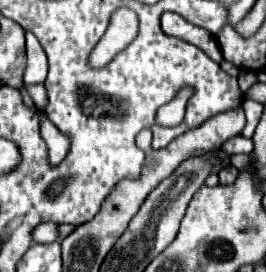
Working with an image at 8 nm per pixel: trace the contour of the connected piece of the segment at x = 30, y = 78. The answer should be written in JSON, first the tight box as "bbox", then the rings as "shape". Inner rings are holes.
{"bbox":[19,32,48,106],"shape":[[[26,32],[26,54],[28,54],[28,66],[23,76],[23,86],[19,88],[23,100],[27,106],[34,106],[33,100],[30,98],[25,87],[29,84],[42,84],[46,80],[46,72],[48,72],[48,62],[46,62],[46,52],[42,50],[42,46],[38,44],[36,36],[32,32]]]}

